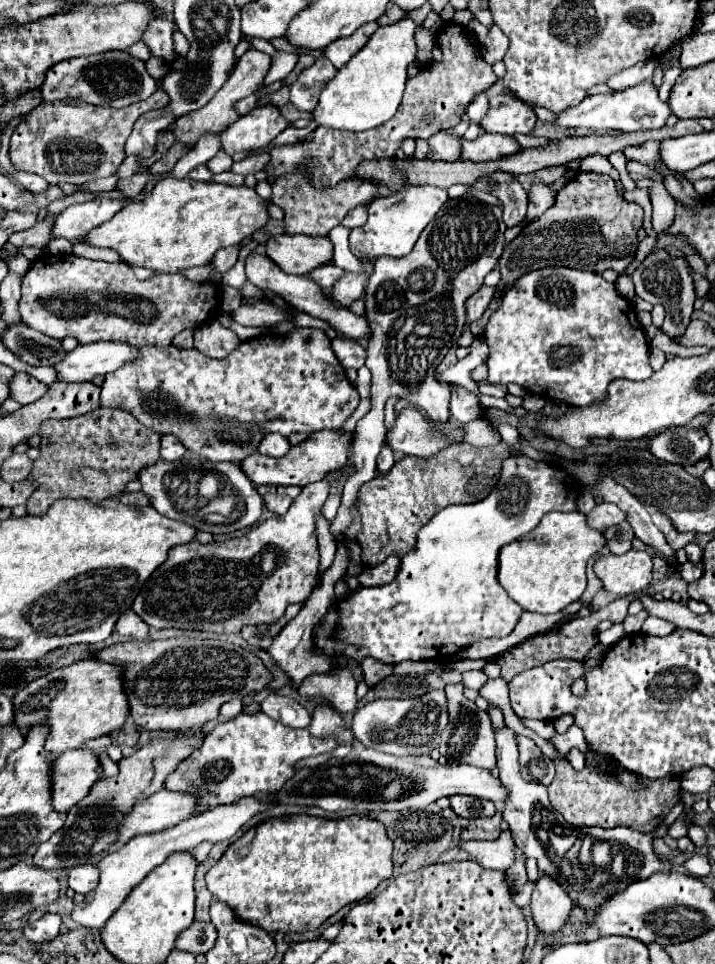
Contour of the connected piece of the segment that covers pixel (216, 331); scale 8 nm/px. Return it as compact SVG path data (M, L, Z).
M211 320L195 330L195 348L209 358L225 358L239 344L239 336L233 330L221 326L219 320Z

